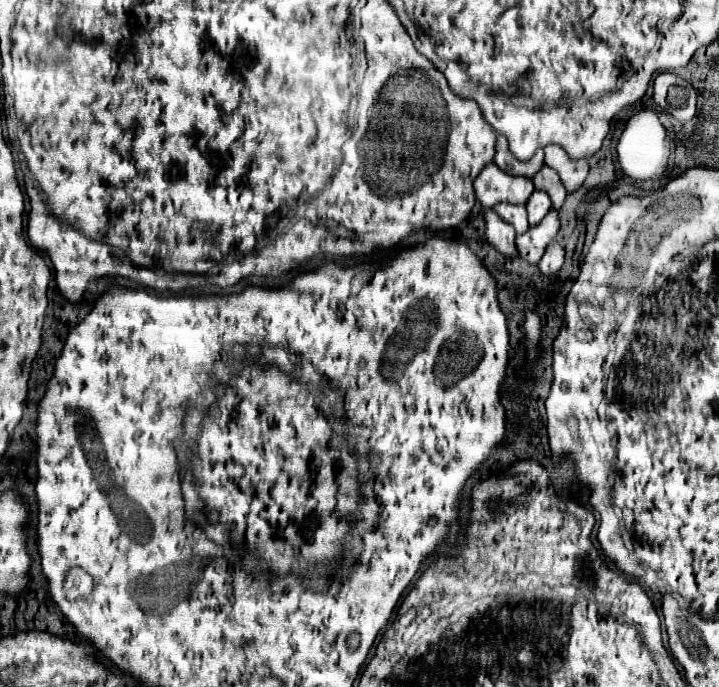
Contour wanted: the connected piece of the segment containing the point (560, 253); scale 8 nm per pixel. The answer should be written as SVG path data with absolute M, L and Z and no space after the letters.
M552 242L546 248L538 268L542 274L556 274L562 268L562 264L564 264L564 248L558 242Z

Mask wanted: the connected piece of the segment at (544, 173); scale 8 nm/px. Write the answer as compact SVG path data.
M544 166L532 180L534 180L536 190L544 190L550 196L552 206L556 210L560 210L562 204L564 204L564 200L566 200L566 188L562 186L562 180L558 178L556 170L550 168L550 166Z

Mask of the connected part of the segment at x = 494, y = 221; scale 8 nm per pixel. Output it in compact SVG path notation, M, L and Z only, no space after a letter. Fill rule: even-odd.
M484 210L484 218L486 218L486 240L504 256L510 256L510 258L520 256L514 242L516 240L514 228L502 218L498 218L494 210Z

